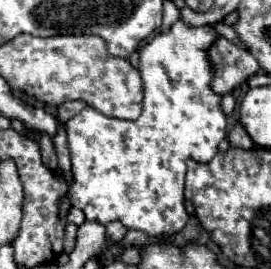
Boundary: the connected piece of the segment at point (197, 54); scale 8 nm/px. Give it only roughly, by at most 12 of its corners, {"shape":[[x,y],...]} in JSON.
{"shape":[[212,25],[140,49],[136,121],[64,123],[70,203],[146,235],[188,223],[186,159],[226,137]]}

